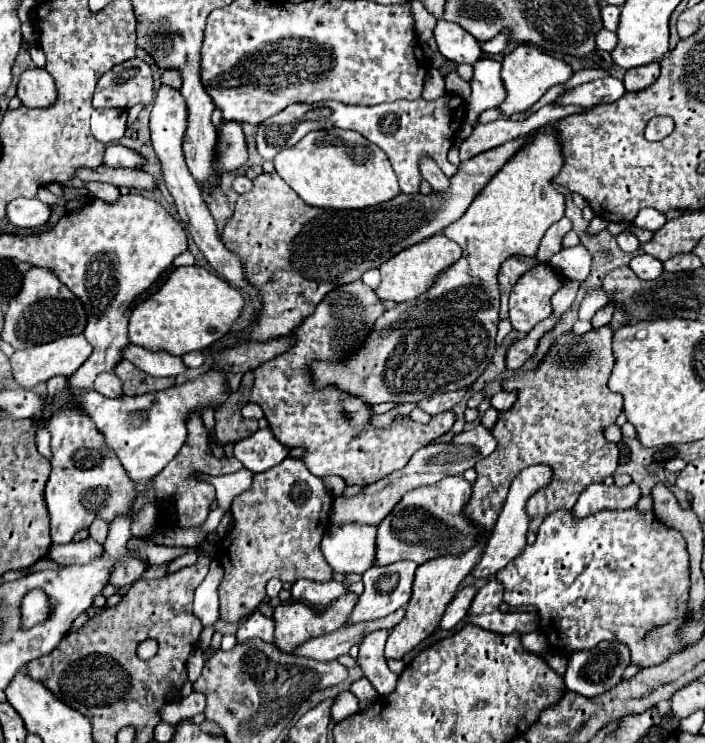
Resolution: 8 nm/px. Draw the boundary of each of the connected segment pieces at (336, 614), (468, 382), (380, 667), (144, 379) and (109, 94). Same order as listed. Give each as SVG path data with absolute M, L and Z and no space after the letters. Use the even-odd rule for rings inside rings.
M346 592L344 596L340 596L332 606L328 606L322 614L314 612L308 604L302 604L302 602L286 602L286 604L280 604L276 610L274 610L274 618L276 618L276 646L282 650L282 652L290 652L294 650L298 644L310 640L310 638L316 638L316 636L322 636L322 634L330 634L334 632L336 628L340 628L346 618L350 616L354 604L356 604L358 596L354 592Z
M550 128L538 130L538 136L534 136L532 142L528 142L528 144L514 156L514 160L510 160L510 162L488 182L488 186L474 198L472 206L464 212L464 216L458 218L454 224L450 224L450 226L444 230L444 234L446 234L450 240L454 240L454 242L460 244L460 248L462 248L462 258L460 258L460 262L456 262L452 268L444 270L444 272L438 276L436 284L434 284L428 292L424 292L422 296L418 296L416 300L402 302L402 304L398 304L394 310L386 310L386 312L376 320L376 324L374 324L370 336L368 336L366 342L364 342L364 346L362 346L358 352L354 352L344 364L312 362L312 364L310 364L310 370L312 370L312 376L314 376L316 384L320 384L320 386L332 384L332 386L336 386L336 388L340 388L340 390L346 390L346 392L350 392L350 394L362 396L368 404L380 404L380 402L400 402L400 404L420 402L420 400L424 400L426 396L432 396L432 394L436 394L436 392L450 392L450 390L454 390L454 388L468 388L468 386L472 386L472 384L476 382L476 378L478 378L478 376L486 370L486 366L490 364L490 360L492 360L492 356L494 356L494 348L496 348L496 332L498 332L498 322L500 322L500 318L498 318L500 292L498 292L498 280L496 280L496 276L498 276L498 270L500 270L502 260L504 260L506 256L514 256L514 254L534 256L536 250L538 250L538 246L540 246L542 236L546 234L546 230L548 230L554 222L558 222L558 220L564 216L564 196L552 186L552 178L558 174L558 170L562 168L562 164L564 164L564 158L562 158L562 152L560 152L560 146L558 146L558 138L554 136L554 132L552 132Z
M376 630L360 642L360 654L358 654L358 666L362 668L364 676L372 682L378 696L388 696L396 688L398 676L388 670L386 658L384 658L384 646L386 646L388 632Z
M122 360L116 366L114 374L124 382L124 394L126 396L138 396L138 394L154 392L154 390L166 390L174 384L174 378L146 376L146 372L142 372L140 368L134 368L134 364L130 364L128 360Z
M126 60L102 74L94 92L94 108L148 106L154 100L152 68L144 60Z

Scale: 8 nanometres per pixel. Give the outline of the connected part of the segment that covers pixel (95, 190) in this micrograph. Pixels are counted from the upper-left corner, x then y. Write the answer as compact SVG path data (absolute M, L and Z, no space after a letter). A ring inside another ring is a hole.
M88 182L86 188L90 190L92 196L104 200L104 202L116 202L120 192L116 186L110 186L110 184L102 184L102 182Z

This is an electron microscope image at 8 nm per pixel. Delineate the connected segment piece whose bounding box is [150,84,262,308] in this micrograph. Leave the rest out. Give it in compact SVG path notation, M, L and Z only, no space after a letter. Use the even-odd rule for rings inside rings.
M162 84L158 94L156 94L156 100L152 104L152 112L150 112L150 140L152 140L152 146L154 146L154 152L160 160L160 168L162 168L162 180L168 188L168 192L172 194L174 202L176 202L176 210L178 210L178 216L180 220L186 224L188 232L192 234L194 242L200 246L200 250L204 252L206 260L210 262L210 266L226 276L230 282L238 284L248 296L250 300L254 302L254 308L258 308L260 302L260 296L258 296L258 290L254 286L250 286L244 278L244 268L242 268L242 262L240 258L226 250L226 246L222 244L222 240L218 238L218 232L216 232L216 224L214 224L214 218L198 190L198 184L196 180L192 178L190 170L186 168L186 160L184 160L184 152L182 152L182 140L184 140L184 132L186 132L186 100L184 96L180 94L180 90L172 88L172 86L166 86Z

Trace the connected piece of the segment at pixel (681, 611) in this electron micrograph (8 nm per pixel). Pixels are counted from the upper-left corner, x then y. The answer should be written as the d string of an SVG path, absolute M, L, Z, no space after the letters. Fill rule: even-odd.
M558 510L544 518L536 542L502 568L496 580L504 586L508 606L536 606L540 630L554 650L590 650L602 640L620 640L630 648L632 664L640 664L640 668L656 666L682 650L676 636L688 618L688 550L682 534L662 524L652 512L602 510L574 520L570 510Z

